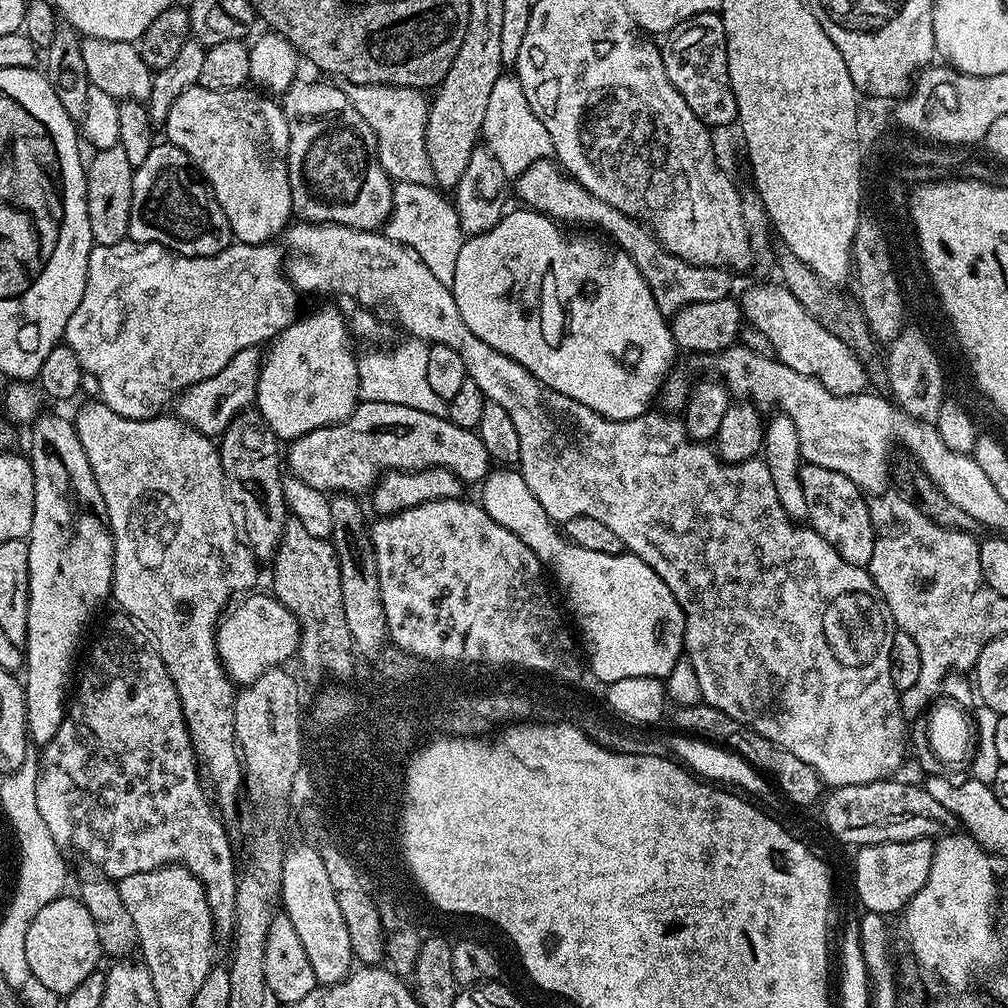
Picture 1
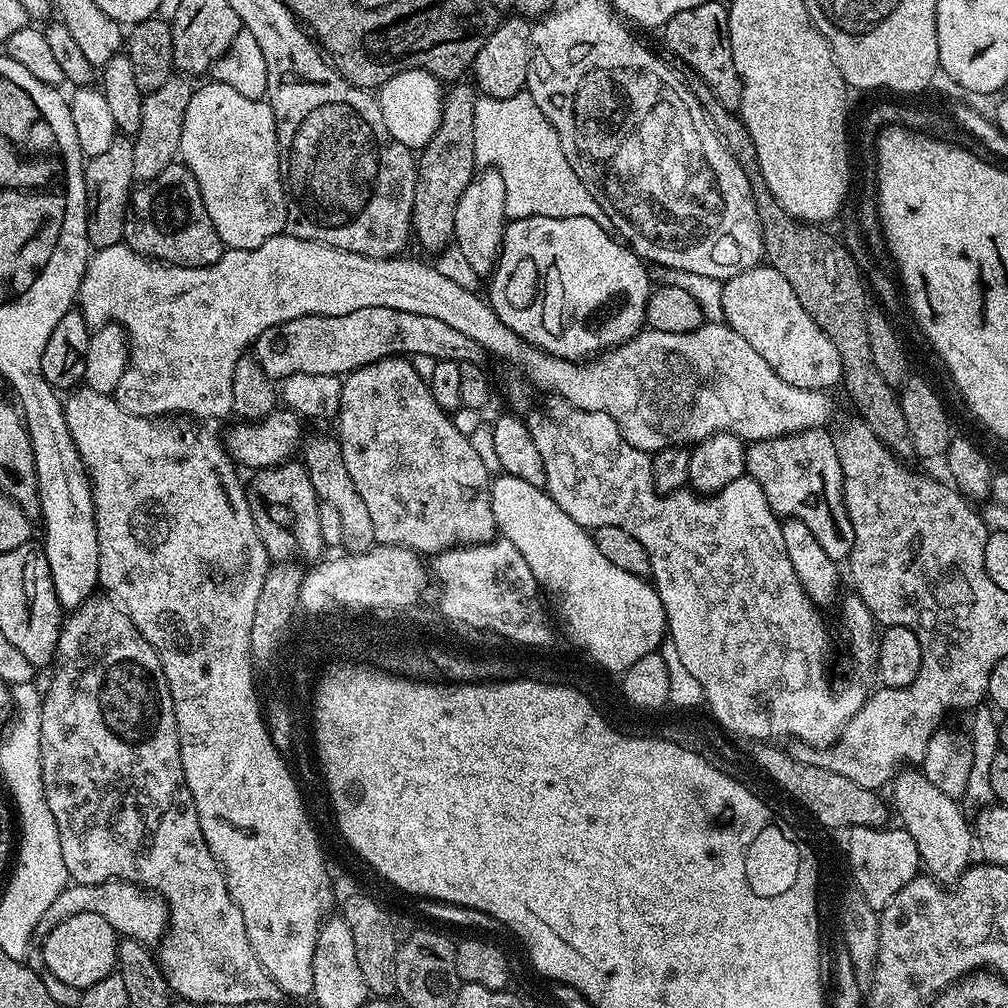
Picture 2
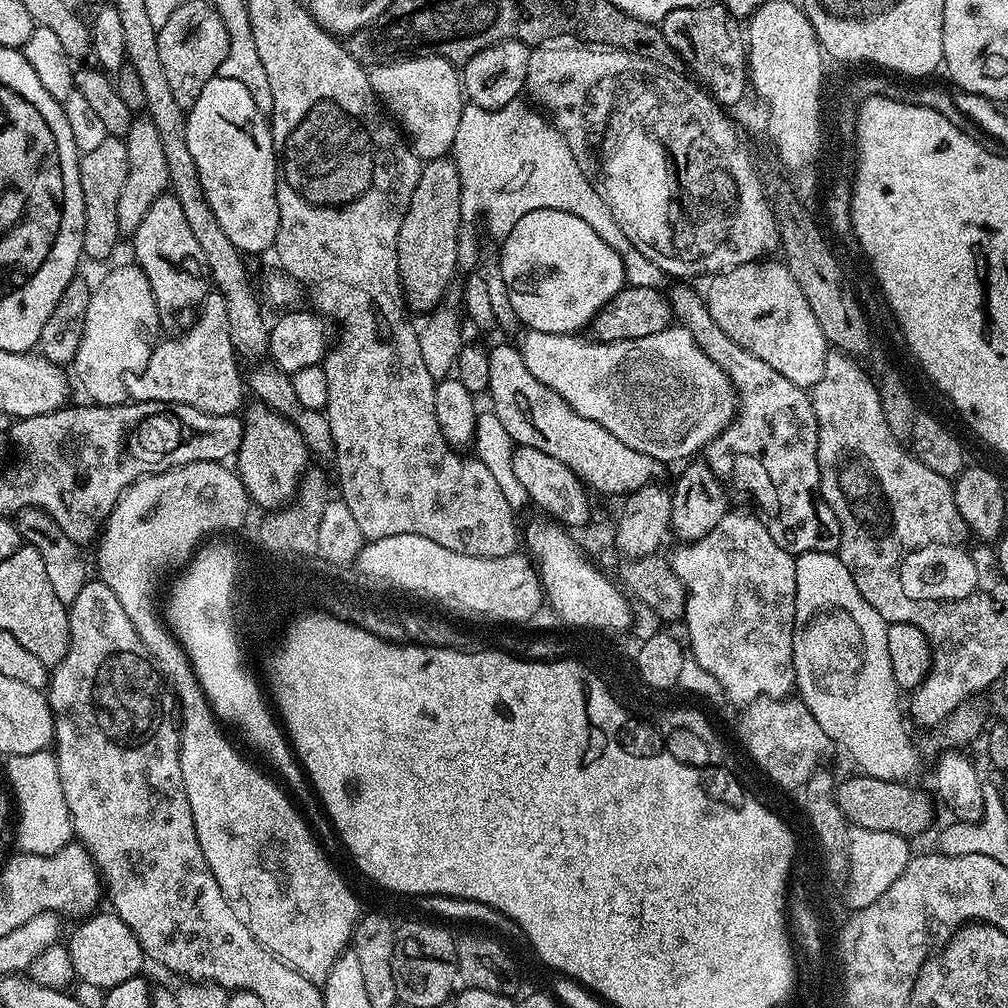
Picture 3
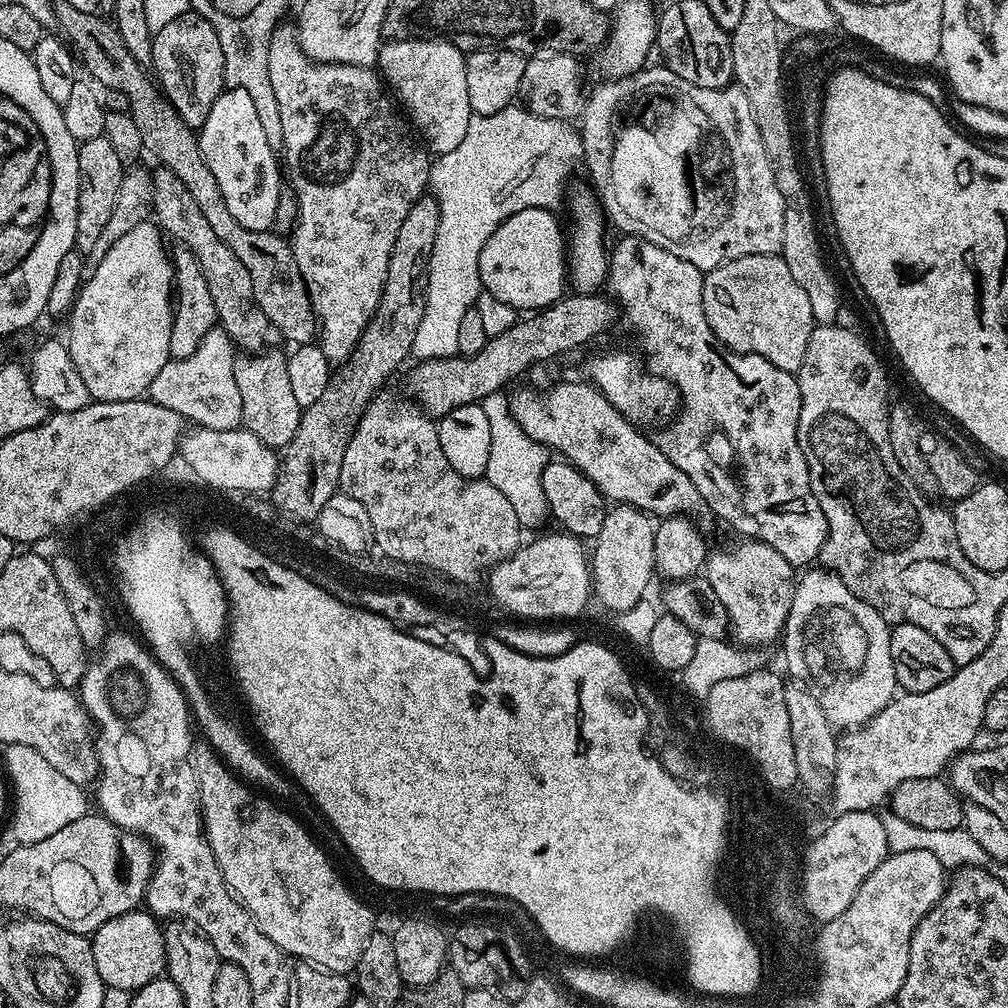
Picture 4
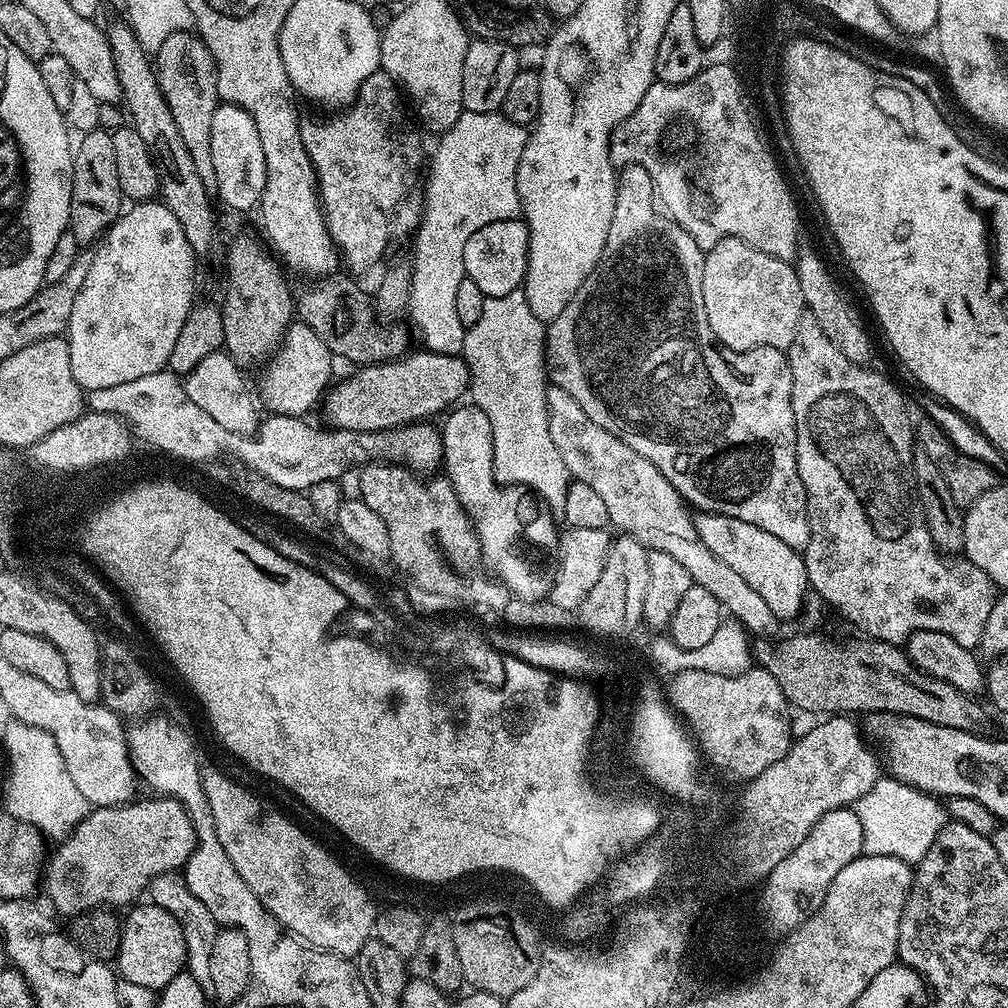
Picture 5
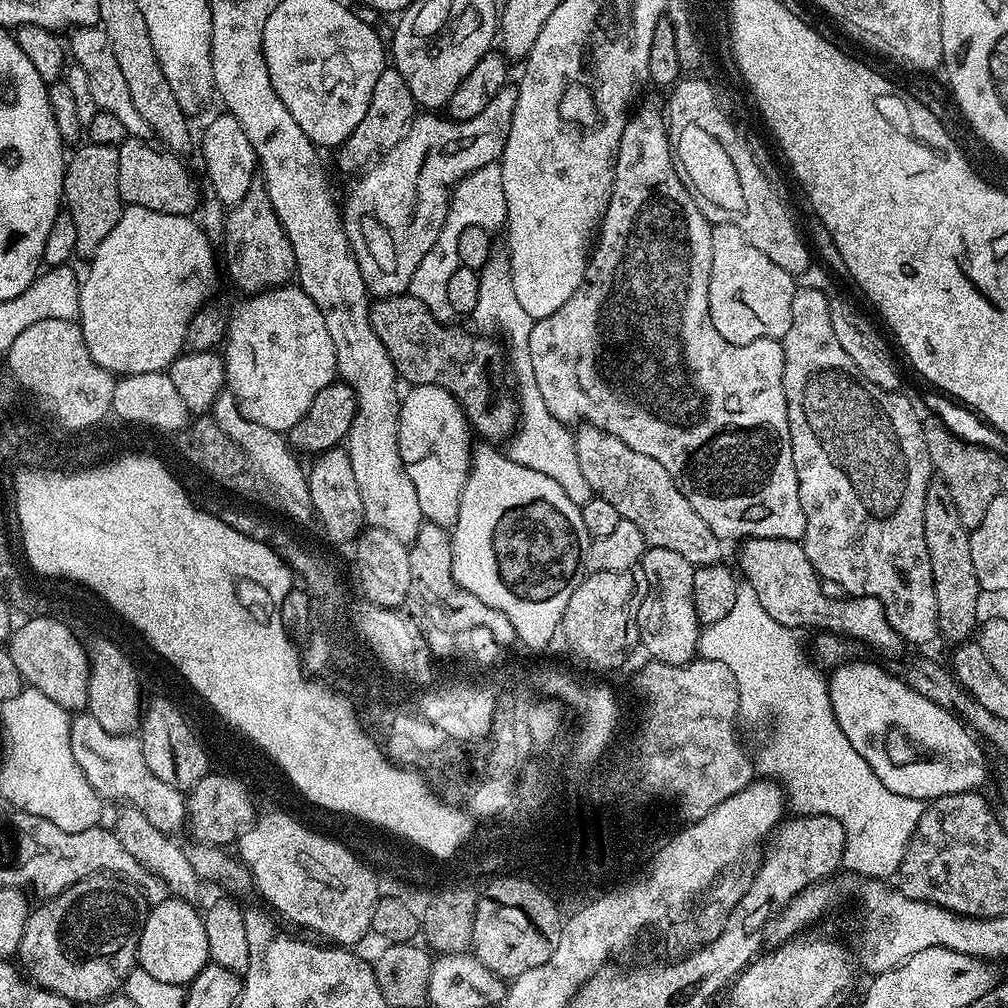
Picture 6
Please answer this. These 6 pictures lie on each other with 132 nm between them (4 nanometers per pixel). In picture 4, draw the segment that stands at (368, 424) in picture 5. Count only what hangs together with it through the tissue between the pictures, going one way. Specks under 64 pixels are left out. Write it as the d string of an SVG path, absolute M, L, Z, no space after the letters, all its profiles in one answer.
M568 294L556 304L529 316L532 316L529 320L517 319L501 336L488 339L478 354L419 361L408 376L408 388L413 392L415 404L427 416L439 418L450 414L450 410L458 410L458 406L481 403L490 394L507 389L507 384L515 376L522 375L531 364L572 352L602 335L618 320L618 308L604 294Z

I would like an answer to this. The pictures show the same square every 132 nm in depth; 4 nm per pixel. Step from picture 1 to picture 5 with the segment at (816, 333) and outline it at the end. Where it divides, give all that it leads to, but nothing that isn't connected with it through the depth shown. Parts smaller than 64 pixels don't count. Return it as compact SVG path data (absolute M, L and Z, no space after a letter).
M733 236L704 253L702 306L706 306L706 322L710 322L717 340L735 352L752 348L787 350L798 334L798 322L806 315L795 267Z

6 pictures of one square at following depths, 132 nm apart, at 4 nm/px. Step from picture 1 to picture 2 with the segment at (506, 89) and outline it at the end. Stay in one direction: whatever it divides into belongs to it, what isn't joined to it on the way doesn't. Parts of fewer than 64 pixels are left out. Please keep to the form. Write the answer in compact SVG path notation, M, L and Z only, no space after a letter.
M526 90L514 98L490 98L477 95L474 106L474 158L477 165L496 168L506 185L508 220L531 216L546 218L590 218L612 232L606 210L582 186L582 178L574 174L574 166L562 154L562 142L550 126L546 114L538 110L538 102Z

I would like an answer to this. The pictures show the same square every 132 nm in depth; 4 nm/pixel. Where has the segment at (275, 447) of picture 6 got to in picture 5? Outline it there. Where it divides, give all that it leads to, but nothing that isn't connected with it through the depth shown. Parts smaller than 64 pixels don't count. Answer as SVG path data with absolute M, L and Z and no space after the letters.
M221 350L206 354L206 358L202 358L202 362L198 362L198 366L194 366L194 370L183 377L182 383L190 402L197 404L201 410L206 410L206 414L210 414L218 426L234 434L251 436L260 427L262 416L261 413L256 413L257 397L253 389L252 392L248 389L243 375L245 373L240 365L233 362L227 351Z

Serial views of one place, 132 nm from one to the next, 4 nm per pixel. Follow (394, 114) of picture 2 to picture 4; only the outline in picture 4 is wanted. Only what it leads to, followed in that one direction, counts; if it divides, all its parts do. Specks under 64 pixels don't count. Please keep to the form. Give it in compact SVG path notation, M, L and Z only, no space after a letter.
M439 38L389 40L380 49L378 72L383 83L391 89L394 96L396 91L395 99L404 103L410 124L412 119L411 127L420 131L419 139L426 145L427 151L436 156L450 154L450 150L455 150L462 143L462 138L466 138L466 126L470 126L470 118L474 115L470 106L470 94L466 90L465 59L465 53L461 52L458 46Z

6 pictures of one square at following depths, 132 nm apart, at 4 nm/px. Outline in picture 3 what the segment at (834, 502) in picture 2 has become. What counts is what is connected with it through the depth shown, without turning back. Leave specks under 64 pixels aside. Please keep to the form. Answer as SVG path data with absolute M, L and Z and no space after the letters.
M680 282L673 292L667 293L668 301L672 303L673 317L685 328L690 330L690 334L694 338L694 342L698 342L698 346L704 351L713 362L718 365L725 374L730 378L733 388L736 389L738 397L738 411L735 418L725 426L724 429L708 443L706 449L706 463L712 468L712 473L720 477L725 485L737 488L740 492L745 492L750 499L756 503L755 511L759 513L770 532L770 538L774 538L774 542L778 542L778 546L782 546L786 551L799 554L801 552L836 552L840 547L840 527L838 526L838 518L834 514L834 510L822 498L820 493L820 475L818 474L818 422L814 414L814 406L812 405L811 395L805 389L794 386L794 382L790 382L790 378L782 378L782 374L778 374L778 370L773 370L771 366L766 366L766 362L762 362L762 358L754 358L754 354L750 354L746 350L742 350L742 346L738 346L732 339L720 329L714 322L714 318L710 318L710 310L708 309L705 297L698 296L692 289L687 288L687 283Z

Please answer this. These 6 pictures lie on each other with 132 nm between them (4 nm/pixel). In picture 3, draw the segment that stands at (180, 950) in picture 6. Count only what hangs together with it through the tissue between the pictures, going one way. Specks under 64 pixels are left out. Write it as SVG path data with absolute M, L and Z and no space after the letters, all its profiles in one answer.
M100 910L87 918L72 932L72 937L66 940L70 954L70 962L75 979L79 982L90 982L90 986L98 986L105 990L118 986L118 982L126 982L130 978L141 975L140 967L146 964L146 957L138 938L122 922L122 918L111 910Z

